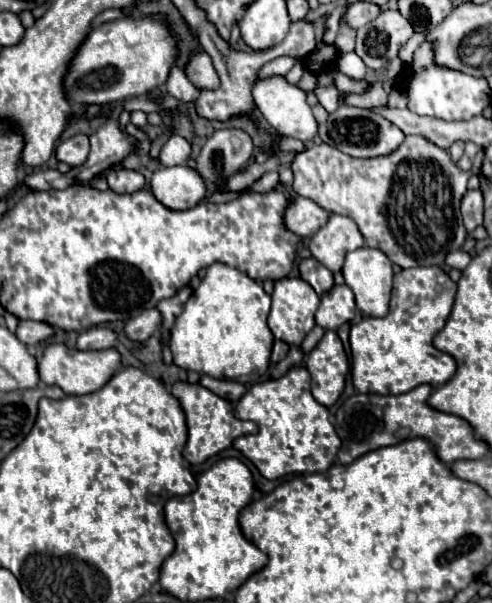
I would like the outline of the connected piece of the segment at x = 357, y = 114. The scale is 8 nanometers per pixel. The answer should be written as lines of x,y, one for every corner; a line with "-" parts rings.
339,103
337,111
329,113
325,123
319,123
319,137
323,143
327,143
351,157
389,155
405,141
405,133
399,131
399,127
395,127
393,123
387,123
387,119
383,119
381,115
375,115
367,109
351,107
347,103

